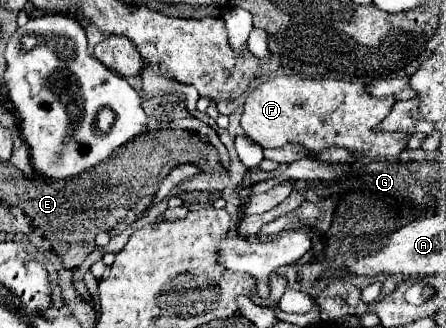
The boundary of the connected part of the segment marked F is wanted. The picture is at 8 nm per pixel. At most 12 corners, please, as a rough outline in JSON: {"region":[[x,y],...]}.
{"region":[[271,77],[249,93],[245,135],[263,149],[339,145],[395,157],[377,129],[395,99],[359,82]]}

